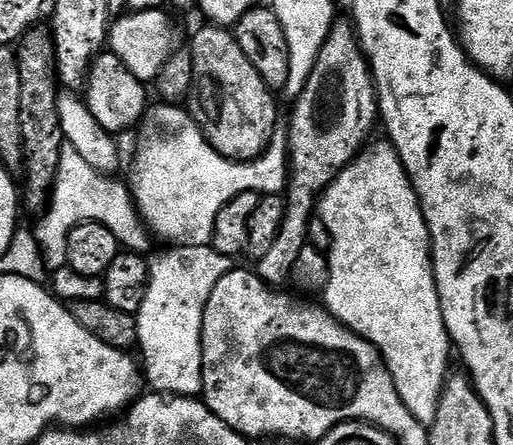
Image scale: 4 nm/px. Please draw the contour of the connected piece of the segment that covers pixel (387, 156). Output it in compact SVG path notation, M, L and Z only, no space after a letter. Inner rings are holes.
M391 142L383 143L376 145L373 143L367 150L361 151L360 155L336 176L335 182L329 188L325 188L319 197L318 218L322 222L326 222L326 230L330 230L332 239L332 247L326 253L330 278L322 293L322 304L335 320L345 324L351 332L357 332L362 338L369 340L379 350L394 378L394 386L398 386L398 394L402 396L402 402L406 402L406 410L410 410L410 414L414 414L414 418L418 418L418 422L431 426L434 422L434 414L438 414L438 402L444 389L444 381L450 372L448 355L453 355L454 348L450 343L450 337L442 318L438 286L432 273L432 235L428 233L420 199L412 185L412 177L405 170L402 158L396 153L396 148Z

